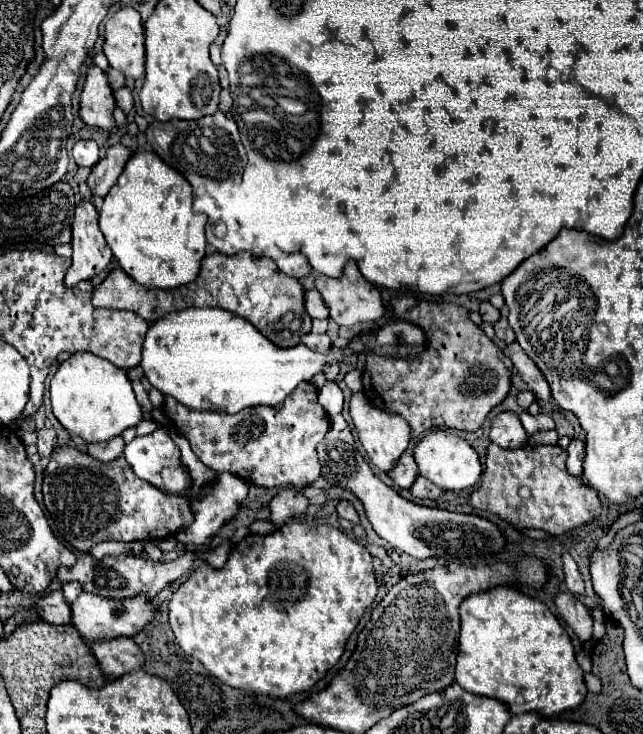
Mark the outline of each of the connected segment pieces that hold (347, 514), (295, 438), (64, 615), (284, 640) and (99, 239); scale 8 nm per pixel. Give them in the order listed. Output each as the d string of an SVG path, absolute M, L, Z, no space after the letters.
M339 500L337 504L337 514L349 522L353 522L355 526L359 526L359 514L355 510L355 506L349 500Z
M301 382L277 408L255 406L237 414L197 412L165 396L163 412L177 432L189 440L195 456L215 472L231 472L263 488L309 486L321 474L317 444L329 430L329 416L319 406L317 386L311 382Z
M55 590L37 600L37 614L49 624L71 624L71 606L63 590Z
M287 522L285 526L281 526L267 535L251 534L247 538L243 538L231 550L229 560L221 570L209 566L207 562L197 566L189 574L189 578L179 586L179 590L175 592L175 596L169 604L169 624L175 632L175 638L177 638L177 644L181 646L181 650L187 656L199 660L211 672L211 676L215 676L221 682L225 682L233 688L239 688L239 690L249 690L249 692L259 692L259 694L269 694L269 696L287 696L287 694L303 692L303 690L309 690L311 686L315 686L325 676L325 672L341 658L349 636L357 628L365 610L373 604L375 596L377 596L377 580L375 580L373 566L371 566L371 554L363 544L351 540L343 530L329 526L329 524L311 526L305 522Z
M81 200L75 210L73 220L73 264L65 276L65 286L75 286L81 280L89 280L113 258L111 248L107 246L101 230L99 230L99 212L95 210L91 200Z

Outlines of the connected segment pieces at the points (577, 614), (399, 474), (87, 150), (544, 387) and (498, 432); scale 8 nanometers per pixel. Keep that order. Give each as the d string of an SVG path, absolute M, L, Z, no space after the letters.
M561 592L555 598L557 610L561 612L563 620L569 624L569 628L577 634L577 638L581 642L591 640L593 636L593 616L591 610L577 600L577 596L573 596L571 592Z
M405 452L405 454L397 460L397 464L395 464L395 468L389 472L389 476L393 478L393 482L395 482L399 488L411 488L413 482L415 482L415 478L419 476L419 474L417 474L417 462L413 460L411 454Z
M79 140L73 146L73 158L77 166L93 168L99 162L99 146L95 140Z
M513 342L513 344L509 344L509 346L505 348L505 354L511 358L513 366L519 370L521 378L523 378L523 380L527 382L527 386L535 392L535 396L537 396L539 400L543 400L543 402L551 402L553 396L551 396L551 392L549 392L549 384L547 384L545 376L541 374L541 370L537 368L537 364L525 354L525 350L521 350L519 344Z
M499 412L491 424L491 442L501 448L519 448L527 442L527 432L515 412Z

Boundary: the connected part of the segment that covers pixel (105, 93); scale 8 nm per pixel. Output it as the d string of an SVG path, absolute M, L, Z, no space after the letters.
M93 66L87 72L87 80L81 94L81 118L89 126L97 126L103 130L111 130L115 126L113 120L113 108L115 98L109 88L105 72L101 72L97 66Z

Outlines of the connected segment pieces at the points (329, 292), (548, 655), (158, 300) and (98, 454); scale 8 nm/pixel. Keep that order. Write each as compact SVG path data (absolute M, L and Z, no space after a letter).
M349 260L349 264L345 266L345 274L343 278L335 280L335 278L327 278L327 276L321 276L315 280L315 286L317 290L321 292L323 300L327 302L329 306L329 312L331 312L331 318L339 324L339 326L355 326L357 322L377 322L385 316L385 306L383 306L383 300L381 300L381 294L379 290L367 282L363 278L363 274L359 272L357 264L353 260Z
M497 586L489 588L487 592L475 592L461 602L461 636L455 680L471 694L503 700L513 714L539 712L541 716L553 716L563 710L577 708L587 694L583 670L575 660L573 644L559 620L541 600L511 586Z
M215 252L205 256L201 262L201 272L197 280L173 290L145 288L117 268L117 270L111 270L109 276L93 290L91 302L95 308L137 312L149 324L175 310L183 310L191 306L217 306L249 320L263 336L267 336L273 344L283 348L297 346L301 338L311 332L311 318L305 314L303 284L297 278L283 274L273 260L259 258L249 252L239 252L235 256L225 256Z
M115 436L113 440L109 442L101 442L101 444L89 444L87 448L87 454L101 460L101 462L111 462L115 458L119 458L123 454L123 448L125 448L125 442L121 436Z

